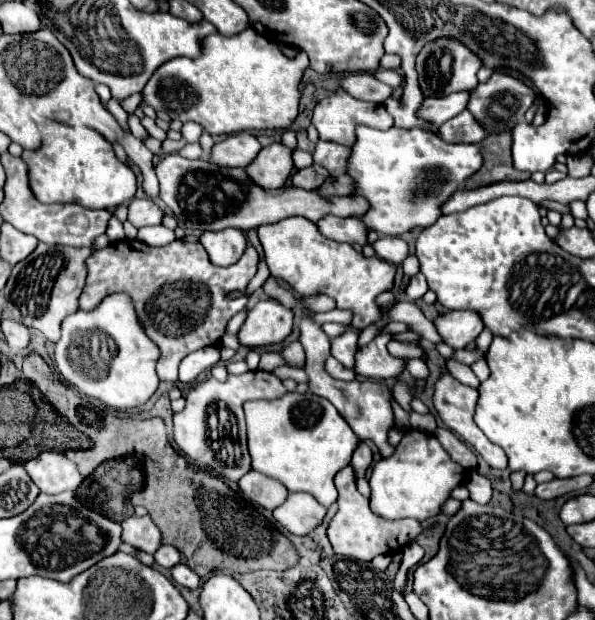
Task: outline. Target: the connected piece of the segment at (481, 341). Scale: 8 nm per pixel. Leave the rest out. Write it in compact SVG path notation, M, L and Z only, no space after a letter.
M484 328L483 331L480 333L480 335L476 339L476 346L480 350L480 352L483 354L483 357L485 357L485 354L487 353L490 344L493 339L493 334L488 328Z

